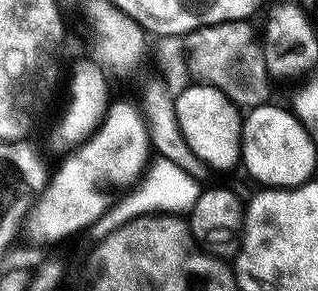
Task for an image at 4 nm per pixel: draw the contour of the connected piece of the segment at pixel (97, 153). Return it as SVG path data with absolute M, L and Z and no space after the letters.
M111 102L106 118L102 120L98 130L82 144L75 148L58 167L58 172L49 176L42 194L34 200L34 205L24 220L24 235L34 243L58 243L77 231L93 228L94 222L112 206L123 193L130 190L138 182L144 168L151 160L152 148L150 134L146 131L145 118L139 108L130 103Z

